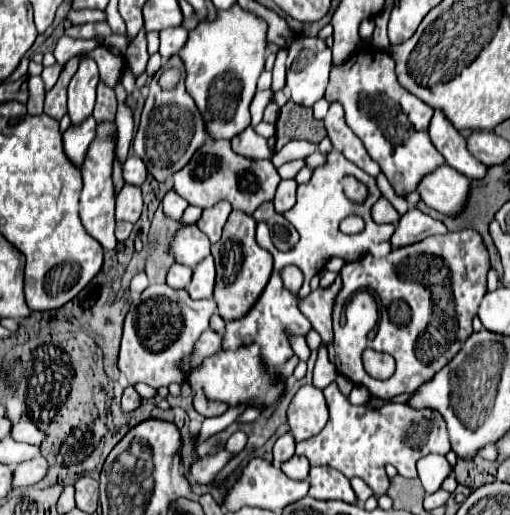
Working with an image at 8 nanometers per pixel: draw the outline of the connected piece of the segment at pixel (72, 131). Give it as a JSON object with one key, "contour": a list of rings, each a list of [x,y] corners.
{"contour":[[[93,115],[89,119],[85,119],[85,123],[81,123],[77,127],[71,125],[63,133],[65,153],[67,153],[69,159],[73,159],[73,163],[77,167],[81,167],[81,163],[85,159],[85,153],[87,153],[87,147],[93,139],[95,139],[95,119],[93,119]]]}

